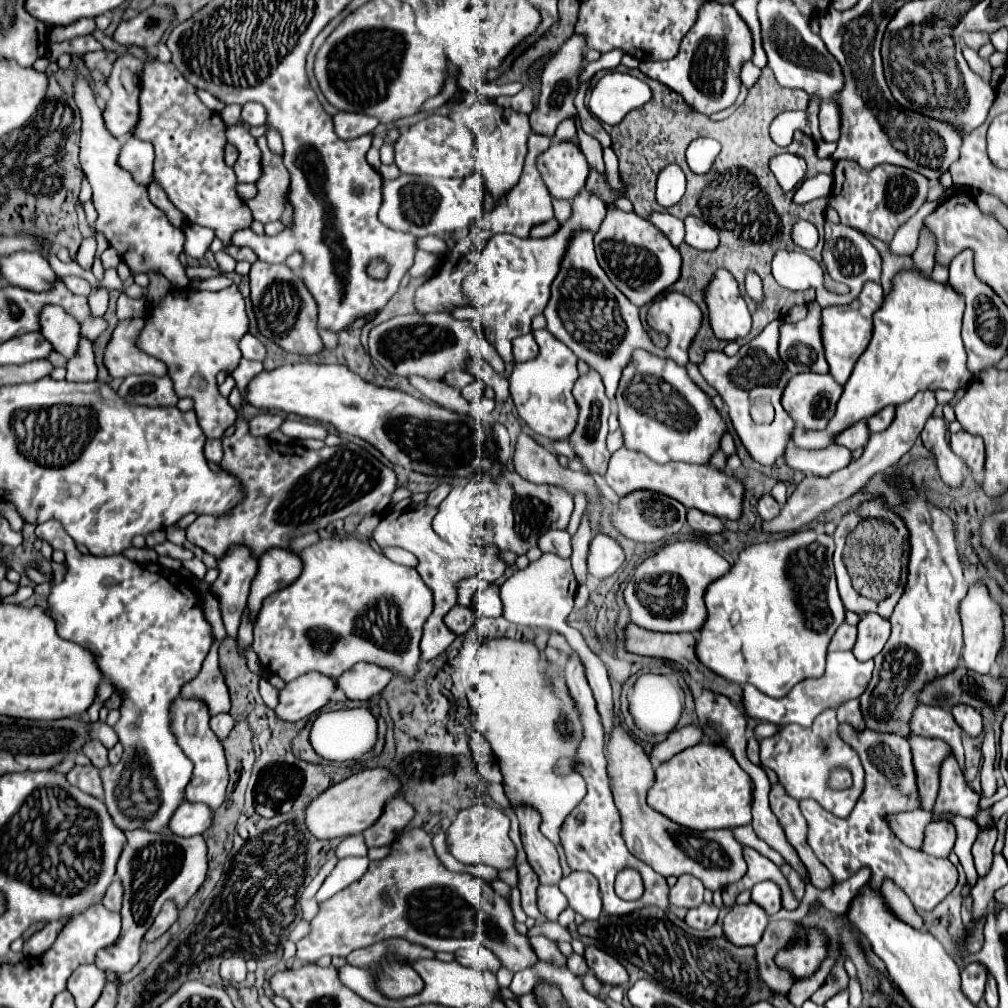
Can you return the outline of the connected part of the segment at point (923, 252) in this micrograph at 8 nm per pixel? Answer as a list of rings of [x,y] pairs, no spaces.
[[[923,226],[921,230],[921,236],[919,236],[919,248],[915,250],[915,256],[913,258],[913,264],[919,272],[923,272],[925,276],[931,274],[933,270],[933,264],[935,264],[935,250],[937,250],[937,242],[935,242],[935,236],[929,232],[929,228]]]

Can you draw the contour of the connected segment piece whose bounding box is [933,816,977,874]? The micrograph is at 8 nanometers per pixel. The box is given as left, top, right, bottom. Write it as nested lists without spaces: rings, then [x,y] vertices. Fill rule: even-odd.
[[[933,816],[933,820],[951,820],[951,822],[955,824],[957,840],[955,840],[953,852],[959,856],[959,862],[961,862],[965,874],[975,872],[973,856],[971,856],[971,846],[973,846],[973,842],[975,842],[975,838],[977,838],[977,824],[975,824],[975,820],[963,818],[963,816],[947,816],[947,818]]]

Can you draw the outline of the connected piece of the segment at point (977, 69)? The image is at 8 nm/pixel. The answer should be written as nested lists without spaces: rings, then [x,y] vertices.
[[[965,48],[963,54],[965,54],[965,60],[969,62],[969,68],[971,68],[975,74],[979,74],[985,82],[989,82],[989,80],[991,80],[991,72],[993,72],[991,64],[985,62],[985,60],[981,60],[981,58],[977,56],[977,52],[973,52],[973,50],[969,50],[969,48]]]

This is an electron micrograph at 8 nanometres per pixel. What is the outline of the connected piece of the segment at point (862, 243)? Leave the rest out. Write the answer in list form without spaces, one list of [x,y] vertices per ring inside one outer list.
[[[825,222],[823,262],[825,262],[825,268],[831,274],[833,280],[849,286],[849,294],[831,294],[831,292],[825,292],[825,290],[817,292],[817,302],[821,304],[821,308],[847,304],[847,302],[855,300],[855,296],[861,292],[865,282],[879,282],[879,276],[881,276],[881,256],[879,256],[877,248],[869,242],[869,238],[863,232],[859,232],[851,226],[843,226],[843,224]]]

